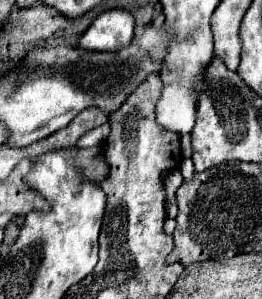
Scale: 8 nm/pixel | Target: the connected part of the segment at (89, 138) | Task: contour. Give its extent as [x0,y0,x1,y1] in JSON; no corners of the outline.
[78,124,110,148]

